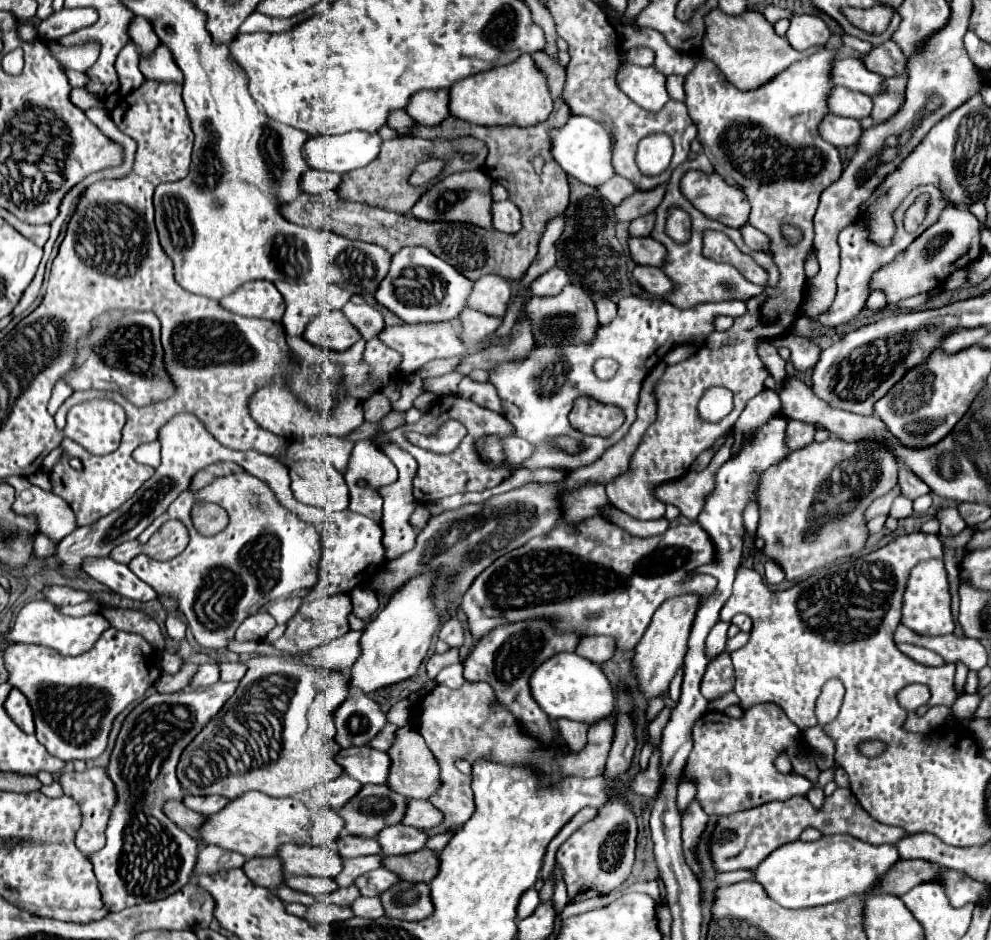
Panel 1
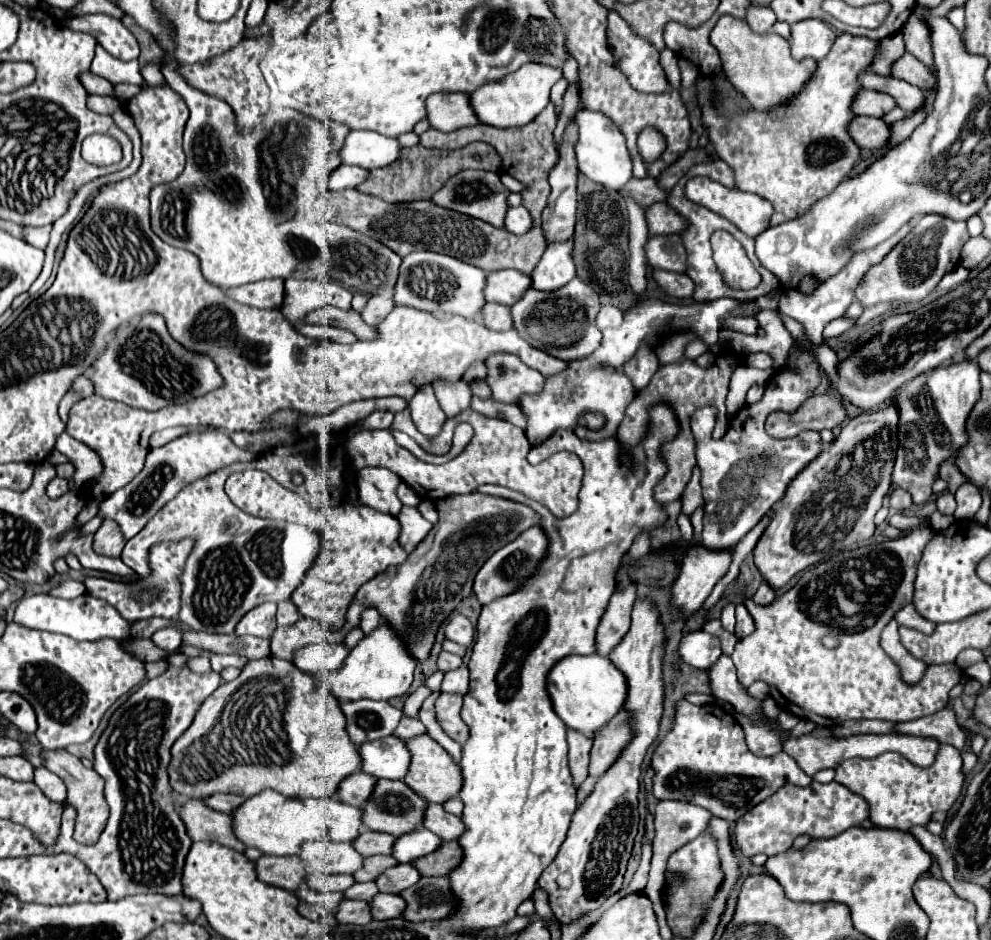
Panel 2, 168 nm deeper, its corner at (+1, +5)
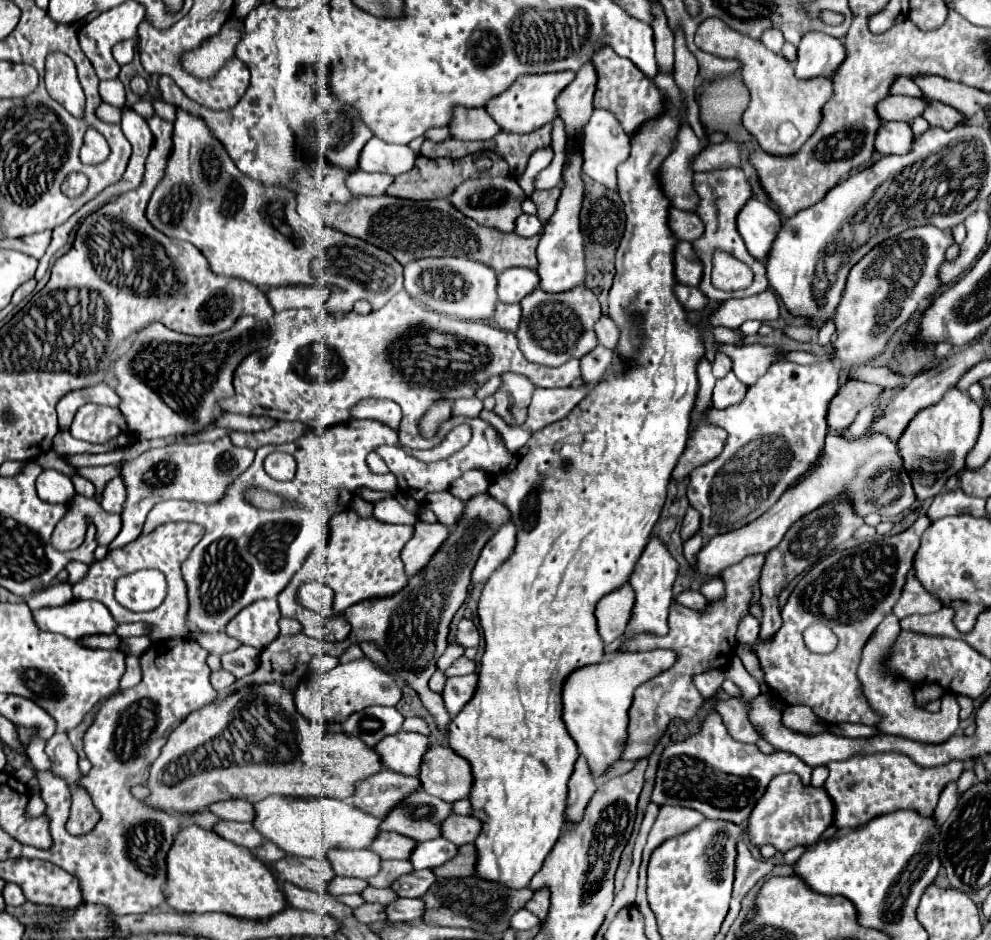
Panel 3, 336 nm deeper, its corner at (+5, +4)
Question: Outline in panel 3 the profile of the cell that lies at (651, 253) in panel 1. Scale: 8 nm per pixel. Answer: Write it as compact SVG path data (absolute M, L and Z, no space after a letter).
M678 242L674 250L674 274L676 282L686 286L698 286L702 276L702 264L694 254L690 242Z

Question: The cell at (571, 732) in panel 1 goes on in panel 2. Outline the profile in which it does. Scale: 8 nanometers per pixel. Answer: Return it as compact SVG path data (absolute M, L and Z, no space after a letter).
M568 731L568 745L570 745L570 771L574 777L574 785L580 787L584 783L584 779L588 777L588 763L590 763L590 749L592 749L592 741L588 741L586 737L580 737L580 733L576 731Z

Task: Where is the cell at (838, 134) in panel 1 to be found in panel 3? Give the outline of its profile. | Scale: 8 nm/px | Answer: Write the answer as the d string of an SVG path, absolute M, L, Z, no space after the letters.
M882 122L876 132L874 150L878 154L906 154L912 144L912 130L906 122Z

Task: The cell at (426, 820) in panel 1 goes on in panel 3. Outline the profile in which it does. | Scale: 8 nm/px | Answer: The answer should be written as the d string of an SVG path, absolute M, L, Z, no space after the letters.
M450 814L444 820L444 826L440 826L442 836L456 846L470 844L478 832L480 832L480 822L474 816L460 816L460 814Z

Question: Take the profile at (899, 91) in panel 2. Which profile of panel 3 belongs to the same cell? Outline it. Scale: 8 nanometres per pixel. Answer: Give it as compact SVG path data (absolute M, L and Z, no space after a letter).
M922 98L924 102L928 102L928 110L924 110L922 118L930 124L930 126L942 126L946 130L950 130L952 126L960 124L964 120L964 114L960 114L958 110L942 104L942 102L936 102L936 100L930 100L930 98Z

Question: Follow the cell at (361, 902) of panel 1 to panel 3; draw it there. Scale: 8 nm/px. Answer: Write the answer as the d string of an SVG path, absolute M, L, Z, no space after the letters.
M396 898L394 902L386 904L386 918L388 918L388 922L394 922L394 924L414 922L422 916L422 912L424 912L424 902L418 898L414 898L414 900Z

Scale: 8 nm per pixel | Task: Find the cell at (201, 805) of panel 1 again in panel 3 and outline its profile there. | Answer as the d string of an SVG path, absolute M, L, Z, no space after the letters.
M224 800L216 802L210 808L212 814L216 814L222 820L236 820L236 822L252 822L254 820L254 808L248 800Z

